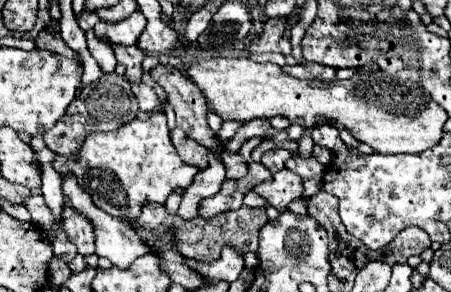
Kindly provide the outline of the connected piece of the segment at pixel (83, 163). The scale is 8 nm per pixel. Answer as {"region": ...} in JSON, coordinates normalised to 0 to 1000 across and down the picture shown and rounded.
{"region":[[[344,387],[326,414],[286,414],[251,455],[202,462],[175,531],[175,551],[126,538],[118,572],[131,592],[166,592],[175,634],[202,668],[211,702],[246,743],[304,750],[326,695],[366,695],[388,647],[415,647],[437,599],[437,572],[415,565],[392,531],[361,387]]]}

